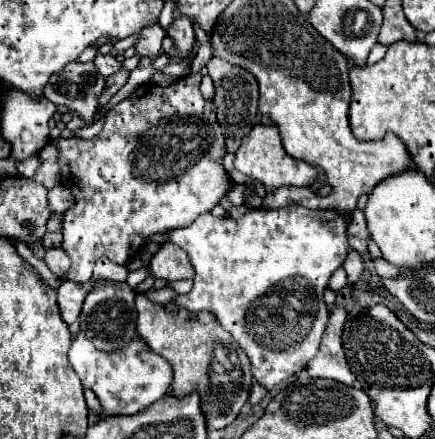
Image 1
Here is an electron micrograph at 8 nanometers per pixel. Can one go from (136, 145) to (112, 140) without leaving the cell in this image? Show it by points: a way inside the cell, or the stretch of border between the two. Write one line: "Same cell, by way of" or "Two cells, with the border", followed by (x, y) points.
Same cell, by way of (121, 151)

